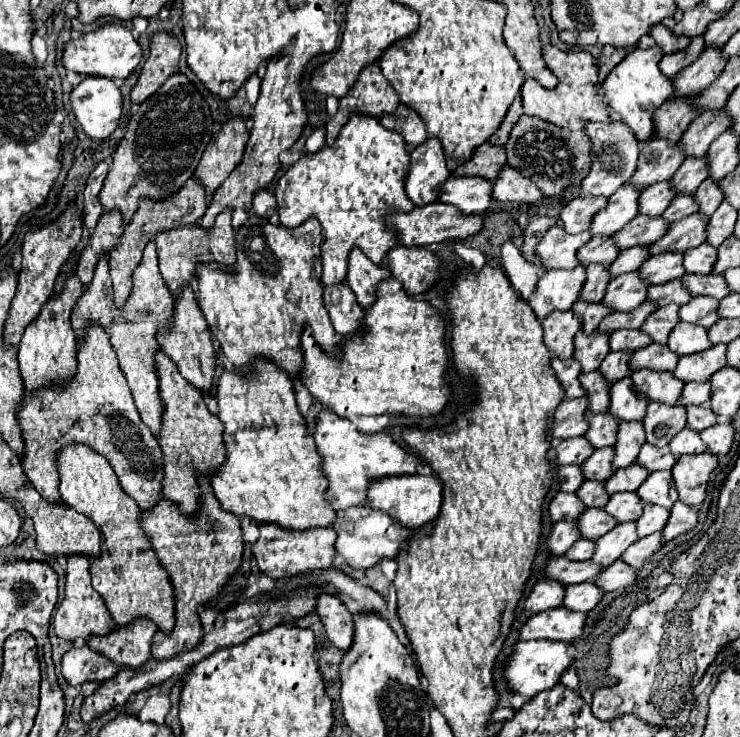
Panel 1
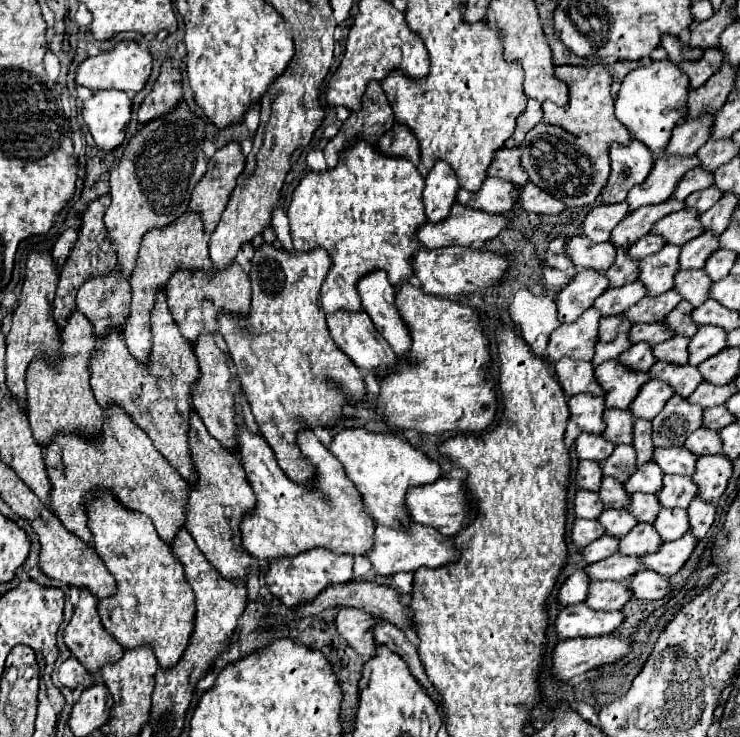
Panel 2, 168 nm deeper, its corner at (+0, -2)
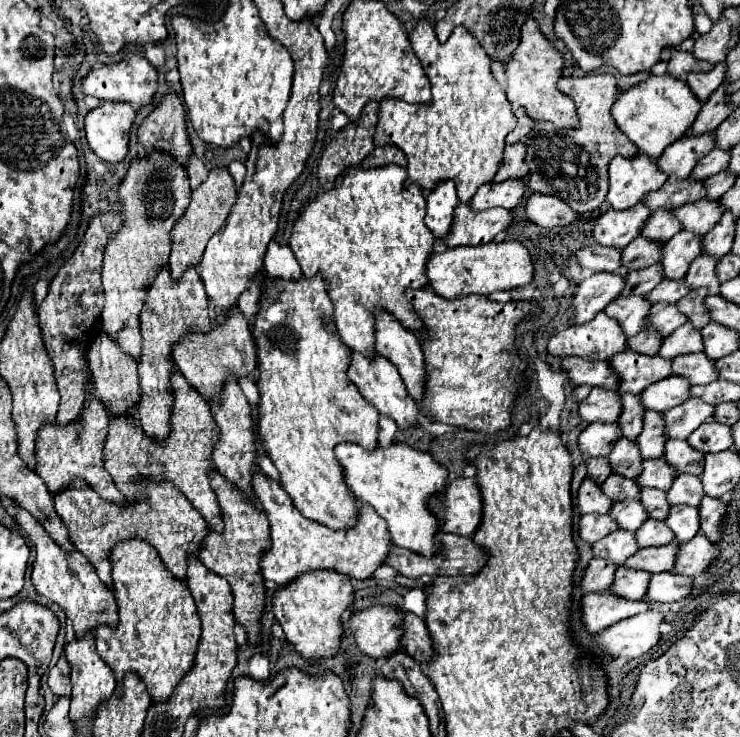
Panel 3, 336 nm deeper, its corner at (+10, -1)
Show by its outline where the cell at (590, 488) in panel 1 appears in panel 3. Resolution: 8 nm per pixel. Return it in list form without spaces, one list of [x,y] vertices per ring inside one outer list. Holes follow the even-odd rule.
[[[609,475],[603,485],[601,491],[605,497],[609,497],[611,501],[629,501],[629,499],[637,499],[637,491],[639,487],[635,485],[633,479],[625,479],[621,475]]]

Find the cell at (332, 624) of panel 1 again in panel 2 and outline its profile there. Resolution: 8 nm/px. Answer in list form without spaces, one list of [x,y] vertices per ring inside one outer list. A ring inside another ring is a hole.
[[[341,608],[337,614],[337,630],[339,634],[349,642],[349,646],[359,652],[361,656],[375,656],[375,636],[371,632],[371,626],[375,626],[377,618],[369,612],[357,610],[357,608]]]

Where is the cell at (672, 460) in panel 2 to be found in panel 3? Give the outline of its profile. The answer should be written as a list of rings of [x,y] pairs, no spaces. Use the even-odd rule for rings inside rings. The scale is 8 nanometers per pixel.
[[[669,439],[665,443],[665,461],[675,469],[675,473],[689,473],[689,475],[701,475],[703,467],[703,453],[693,451],[687,441],[675,441]]]

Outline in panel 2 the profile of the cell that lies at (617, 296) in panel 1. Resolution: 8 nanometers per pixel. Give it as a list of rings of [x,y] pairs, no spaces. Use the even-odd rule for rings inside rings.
[[[665,244],[661,252],[647,256],[639,266],[639,280],[647,286],[649,296],[659,296],[673,288],[673,278],[679,270],[679,248]]]

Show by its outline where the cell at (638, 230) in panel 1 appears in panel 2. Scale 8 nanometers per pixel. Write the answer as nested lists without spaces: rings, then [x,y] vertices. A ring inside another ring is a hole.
[[[679,210],[659,220],[651,232],[661,234],[669,244],[683,246],[687,240],[693,240],[695,236],[703,234],[703,224],[699,224],[697,212]]]

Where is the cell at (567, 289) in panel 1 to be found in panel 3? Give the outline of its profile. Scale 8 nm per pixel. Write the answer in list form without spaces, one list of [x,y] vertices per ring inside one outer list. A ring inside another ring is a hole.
[[[595,273],[583,279],[577,285],[575,295],[571,297],[571,311],[573,323],[585,323],[593,319],[595,313],[603,311],[607,303],[621,293],[623,277],[617,273]]]

